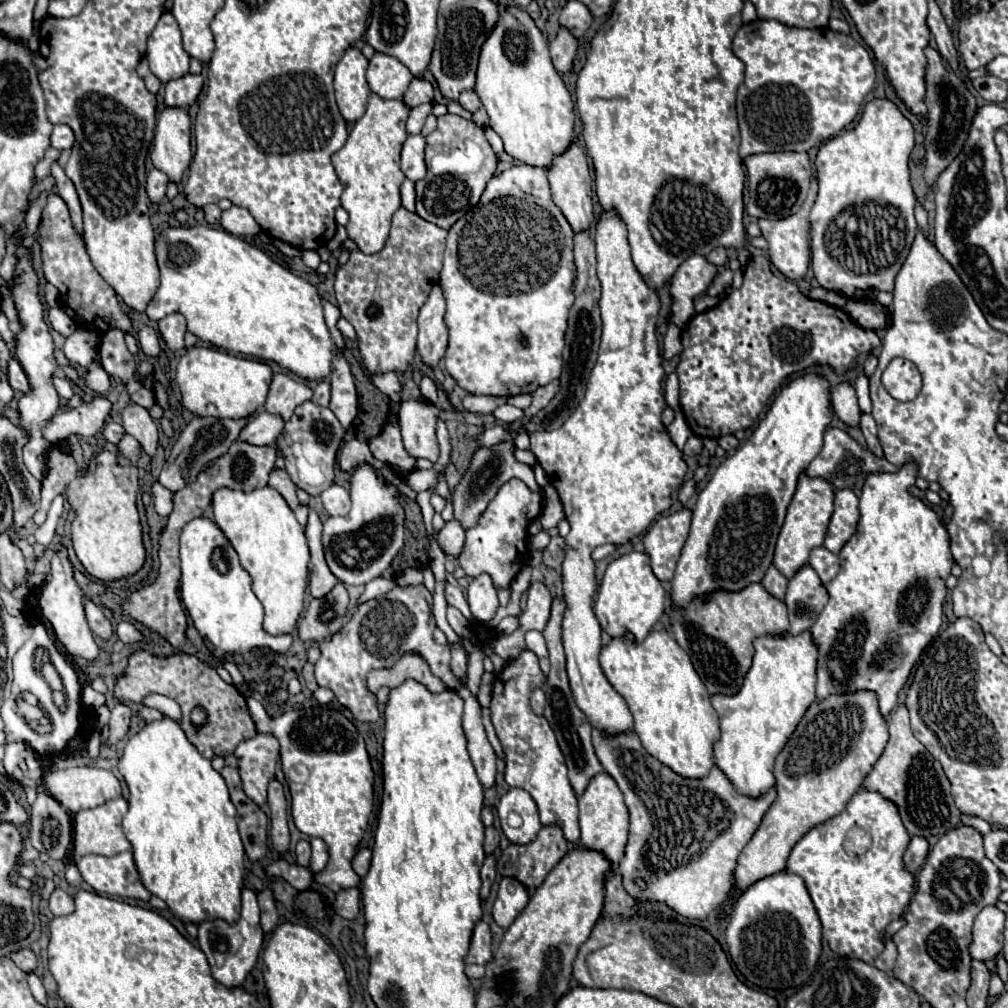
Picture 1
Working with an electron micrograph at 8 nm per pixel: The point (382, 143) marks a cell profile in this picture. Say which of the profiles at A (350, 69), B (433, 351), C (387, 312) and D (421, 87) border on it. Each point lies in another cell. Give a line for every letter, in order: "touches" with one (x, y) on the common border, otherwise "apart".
A: touches (364, 111)
B: apart
C: touches (386, 239)
D: touches (405, 104)

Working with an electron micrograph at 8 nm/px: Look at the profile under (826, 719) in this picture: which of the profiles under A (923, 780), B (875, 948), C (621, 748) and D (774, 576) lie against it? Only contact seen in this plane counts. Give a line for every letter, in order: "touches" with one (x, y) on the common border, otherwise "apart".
A: touches (881, 753)
B: touches (818, 824)
C: touches (746, 845)
D: apart

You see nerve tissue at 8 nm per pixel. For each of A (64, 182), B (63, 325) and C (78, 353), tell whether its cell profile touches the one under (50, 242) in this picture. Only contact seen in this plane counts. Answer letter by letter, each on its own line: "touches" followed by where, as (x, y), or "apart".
A: touches (69, 213)
B: touches (68, 316)
C: touches (90, 330)

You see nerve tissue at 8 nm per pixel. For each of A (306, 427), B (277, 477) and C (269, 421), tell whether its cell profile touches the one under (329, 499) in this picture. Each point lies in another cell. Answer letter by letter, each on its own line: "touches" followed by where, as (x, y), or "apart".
A: touches (324, 489)
B: apart
C: apart

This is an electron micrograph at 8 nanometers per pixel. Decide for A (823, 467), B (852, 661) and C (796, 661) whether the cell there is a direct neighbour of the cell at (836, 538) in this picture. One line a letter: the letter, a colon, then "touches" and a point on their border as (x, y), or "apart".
A: touches (845, 488)
B: touches (856, 525)
C: apart

